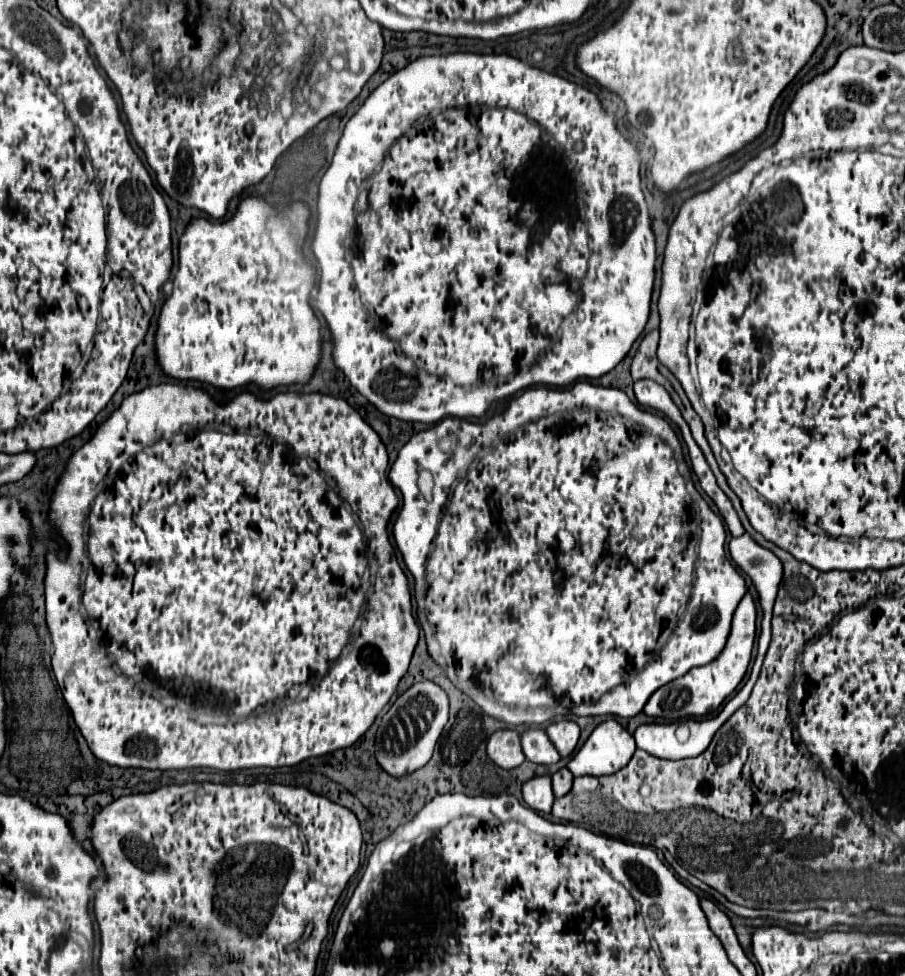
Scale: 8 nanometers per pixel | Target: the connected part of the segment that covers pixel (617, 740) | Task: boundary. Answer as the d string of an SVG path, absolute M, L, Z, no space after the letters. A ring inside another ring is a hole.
M606 720L590 734L584 746L574 754L568 770L574 776L606 776L624 768L636 744L632 734L616 720Z

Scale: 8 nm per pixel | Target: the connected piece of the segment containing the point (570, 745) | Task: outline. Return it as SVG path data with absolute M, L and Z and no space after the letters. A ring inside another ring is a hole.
M556 722L556 724L550 724L546 734L550 736L552 744L556 746L556 750L560 752L562 758L570 756L578 744L578 738L580 738L580 728L578 724L574 722Z

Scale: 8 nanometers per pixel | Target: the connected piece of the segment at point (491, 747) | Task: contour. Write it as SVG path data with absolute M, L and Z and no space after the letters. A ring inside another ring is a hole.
M514 730L494 732L488 740L486 754L496 766L500 766L504 770L518 768L526 760L522 746L520 746L520 736Z

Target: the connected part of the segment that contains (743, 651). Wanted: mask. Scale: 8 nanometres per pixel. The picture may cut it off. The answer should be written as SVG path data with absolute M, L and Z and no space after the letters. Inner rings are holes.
M746 594L734 612L732 632L728 636L728 644L724 652L712 664L694 668L680 680L674 680L672 684L666 684L664 688L660 688L660 692L654 692L652 700L648 700L648 704L644 706L644 712L652 718L664 718L664 720L700 718L714 712L742 682L750 664L754 636L756 636L756 606L752 596Z

